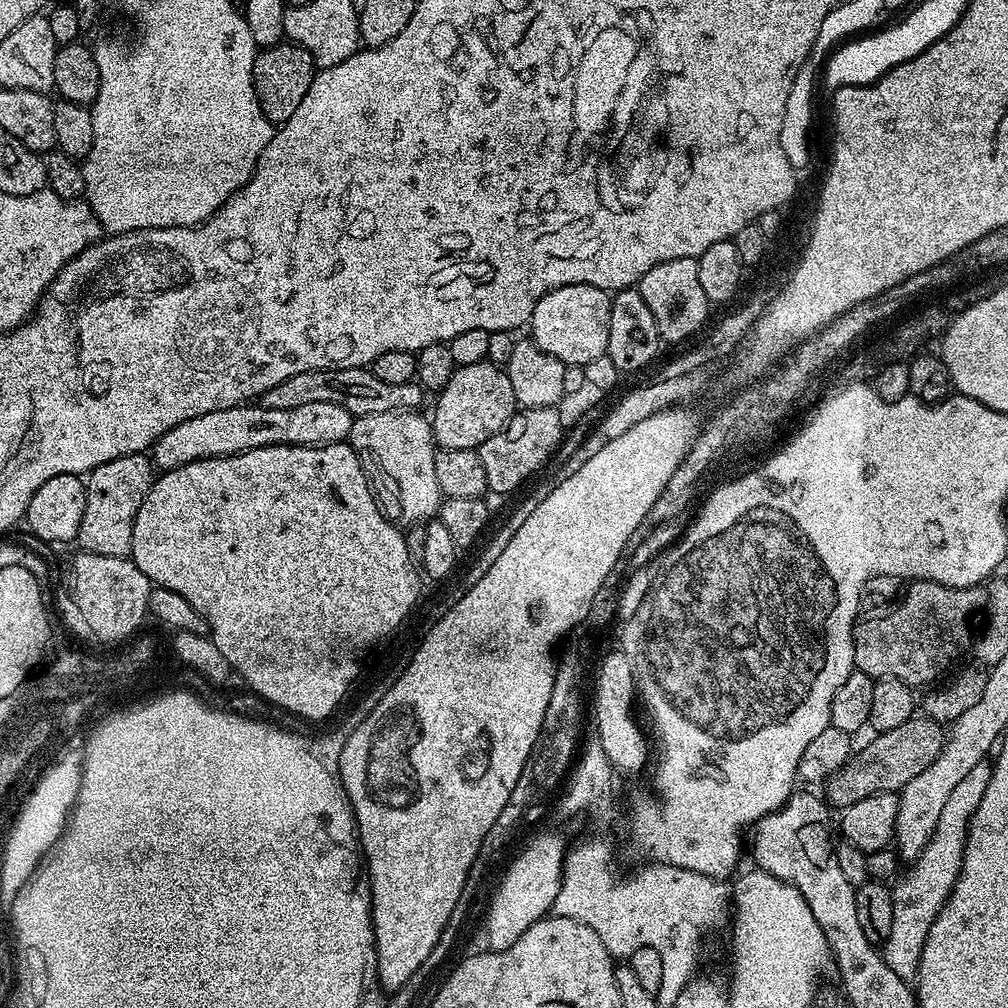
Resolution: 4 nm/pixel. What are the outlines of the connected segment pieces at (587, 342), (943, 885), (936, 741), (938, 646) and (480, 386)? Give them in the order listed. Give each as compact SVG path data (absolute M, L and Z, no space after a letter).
M571 284L556 288L550 294L546 294L534 306L530 321L531 339L546 354L558 358L565 366L569 364L586 365L594 358L605 355L608 351L608 339L610 338L610 310L612 309L612 296L589 284Z
M986 758L978 762L952 789L931 839L909 867L913 868L904 878L899 877L893 885L892 901L896 904L896 918L893 930L884 941L880 953L886 964L904 980L915 979L930 926L936 920L941 906L952 892L954 882L960 876L969 822L972 821L974 811L982 802L986 786L989 785L992 765L993 763Z
M920 714L902 722L902 726L898 726L895 730L886 730L873 735L871 737L873 740L861 752L859 749L848 763L843 764L835 774L828 777L827 803L833 809L843 810L870 794L899 793L908 782L913 781L938 758L939 752L943 750L945 737L945 729L939 723Z
M917 580L907 585L902 599L896 607L879 620L861 619L854 629L854 665L855 671L864 672L873 678L889 676L913 686L928 684L931 680L939 681L944 671L963 654L969 651L974 640L972 619L976 611L986 604L986 592L983 587L947 588L929 580Z
M491 362L457 367L456 373L450 378L450 382L446 382L446 386L438 393L435 400L436 413L430 416L433 438L440 448L453 448L454 450L479 449L480 444L486 442L486 438L498 434L507 426L518 408L514 386L510 386L507 371Z

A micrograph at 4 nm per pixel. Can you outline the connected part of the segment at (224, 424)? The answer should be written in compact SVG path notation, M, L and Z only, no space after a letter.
M306 402L306 406L294 406L294 410L274 410L259 406L214 410L210 414L198 414L198 418L190 418L174 426L174 430L162 434L162 438L157 440L151 449L150 455L157 469L167 470L211 456L235 456L237 452L248 452L251 448L275 444L339 444L349 439L353 419L352 412L346 410L346 406L338 406L338 402Z

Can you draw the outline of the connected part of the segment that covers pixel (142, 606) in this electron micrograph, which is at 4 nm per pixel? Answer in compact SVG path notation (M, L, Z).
M81 551L72 560L72 573L68 576L68 596L60 600L60 612L68 623L68 628L76 636L89 640L92 644L116 644L119 640L135 637L144 624L144 616L149 615L148 603L154 587L152 581L138 570L138 566L128 556L107 556Z

